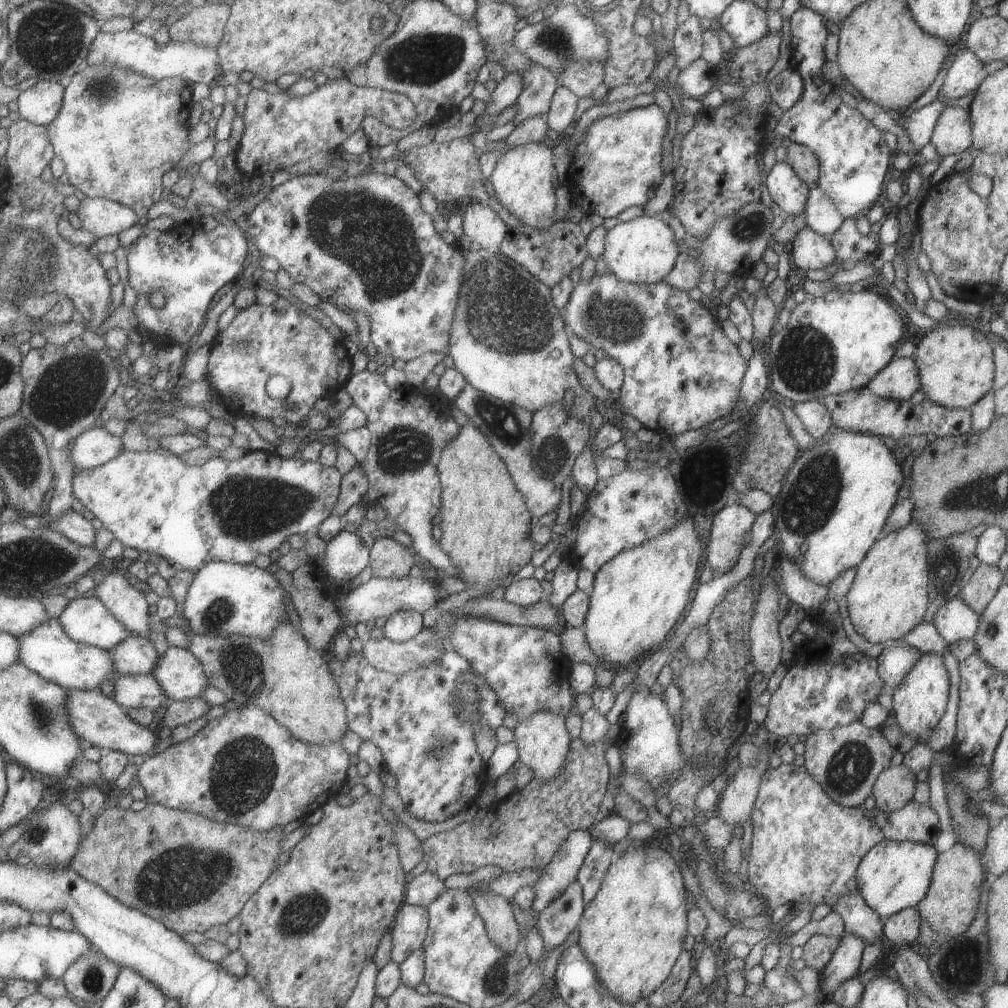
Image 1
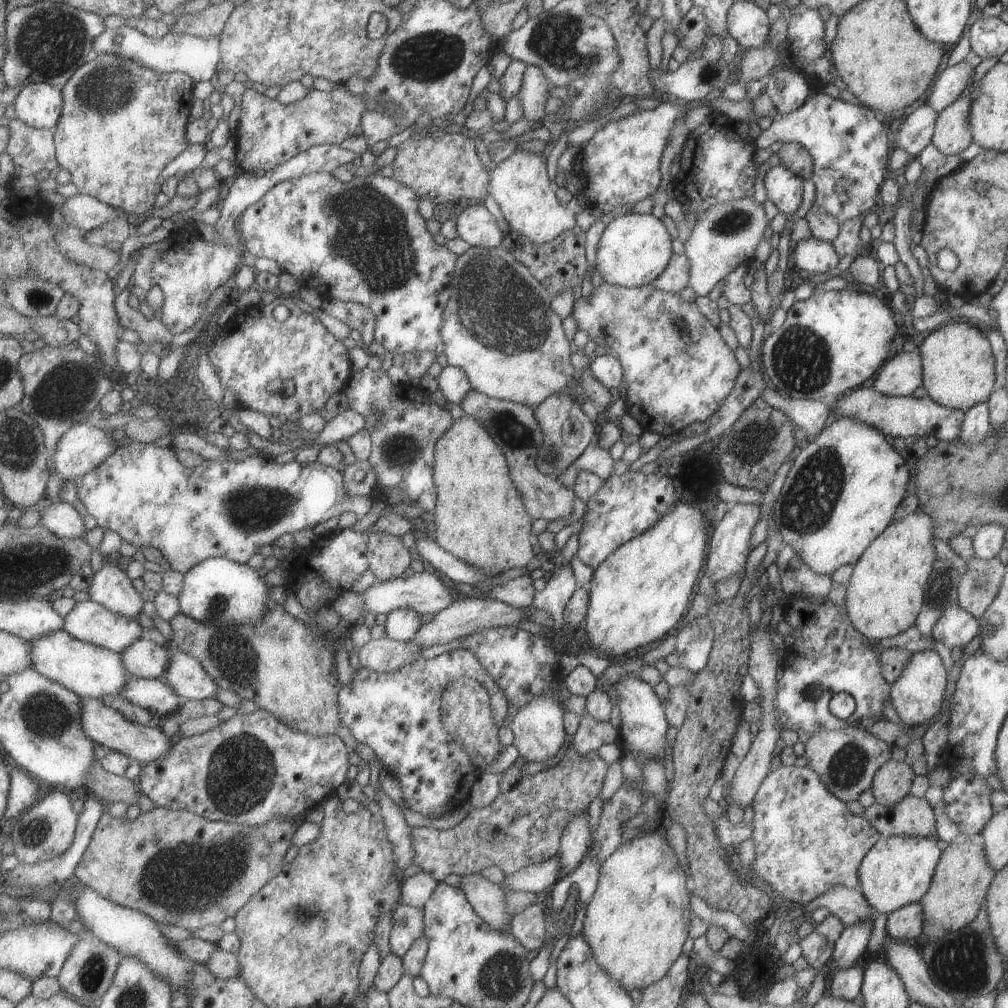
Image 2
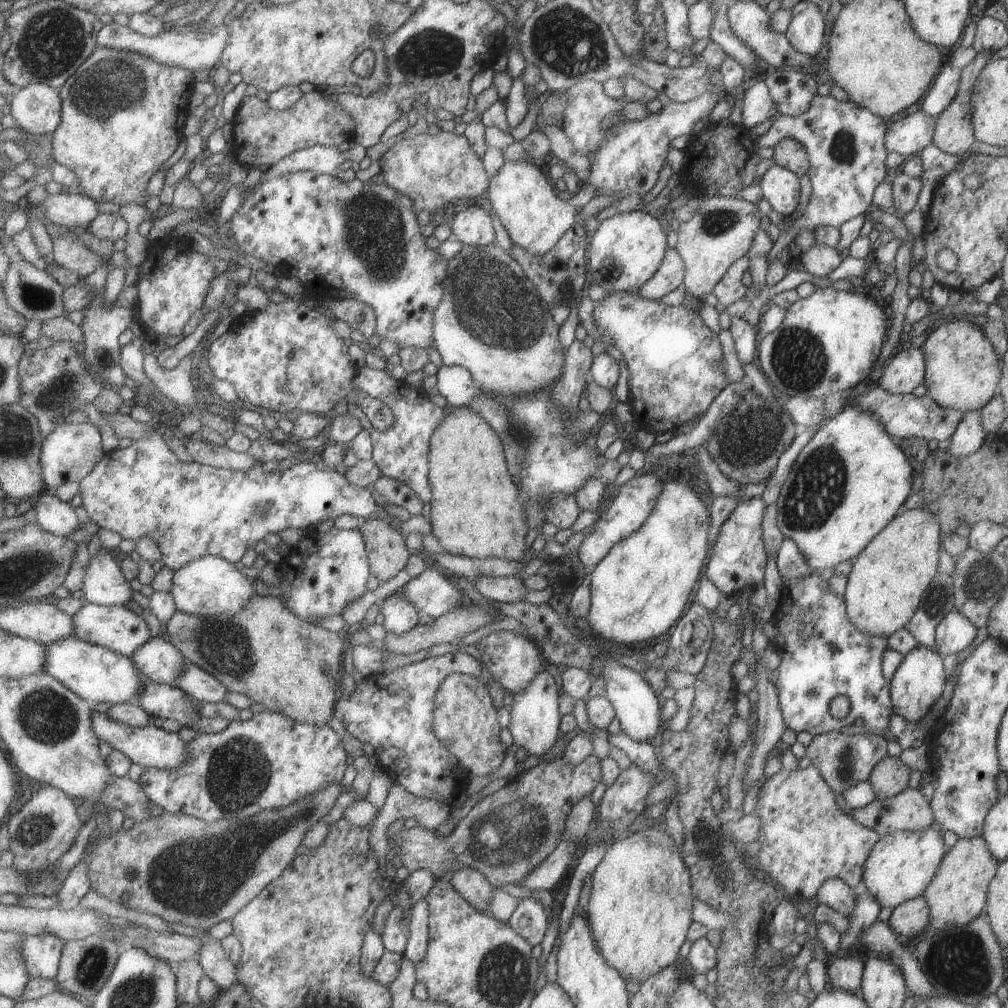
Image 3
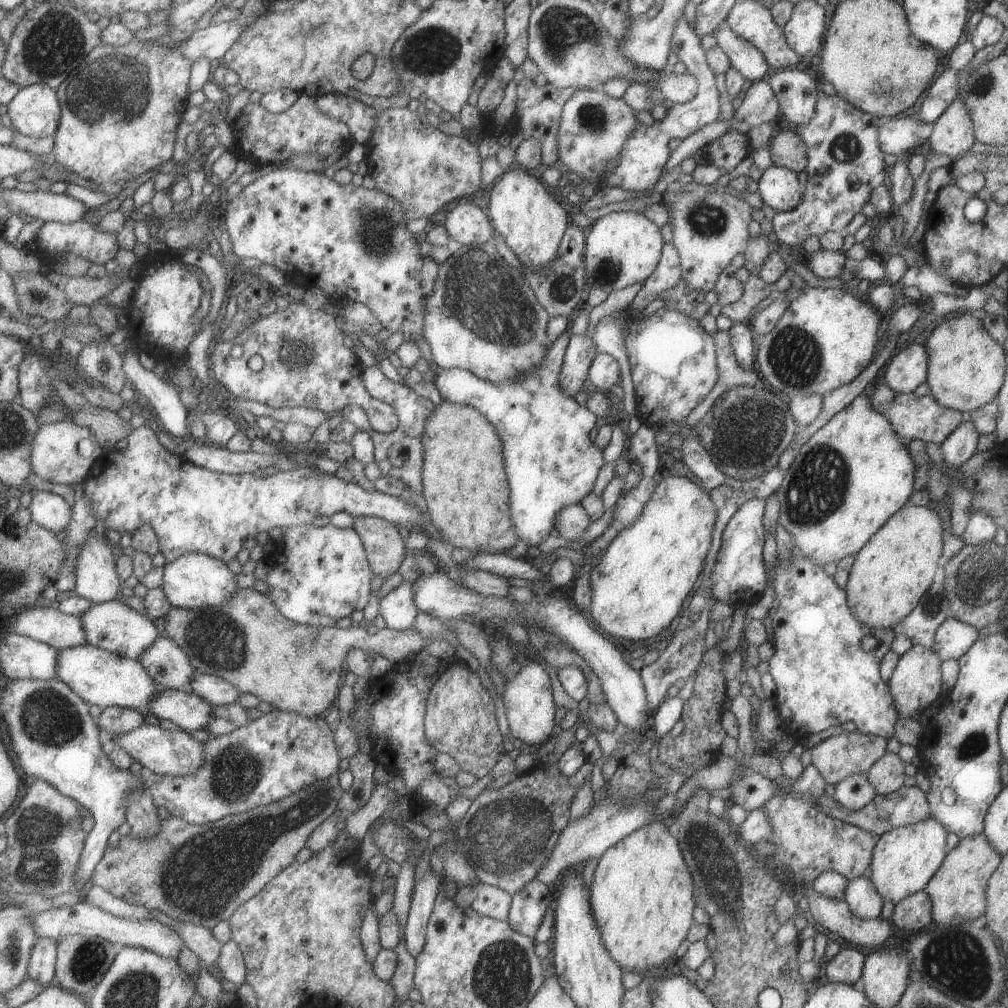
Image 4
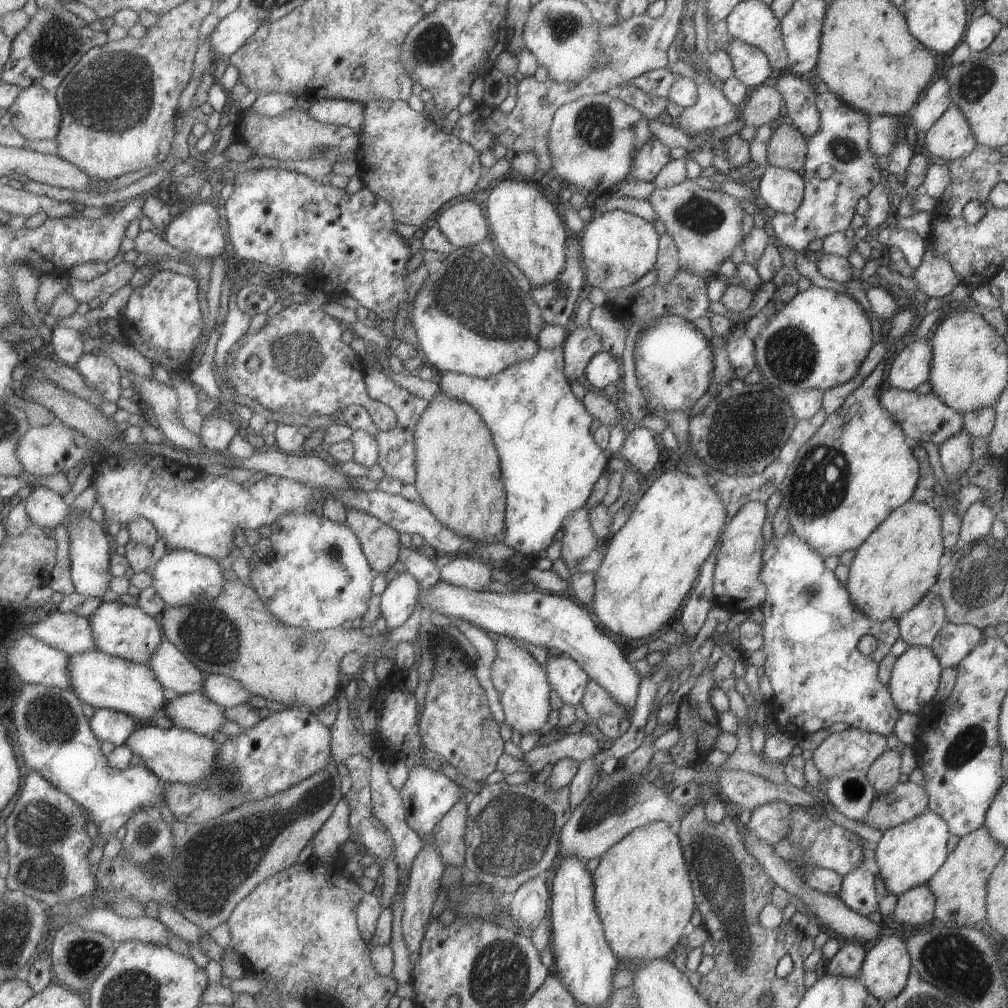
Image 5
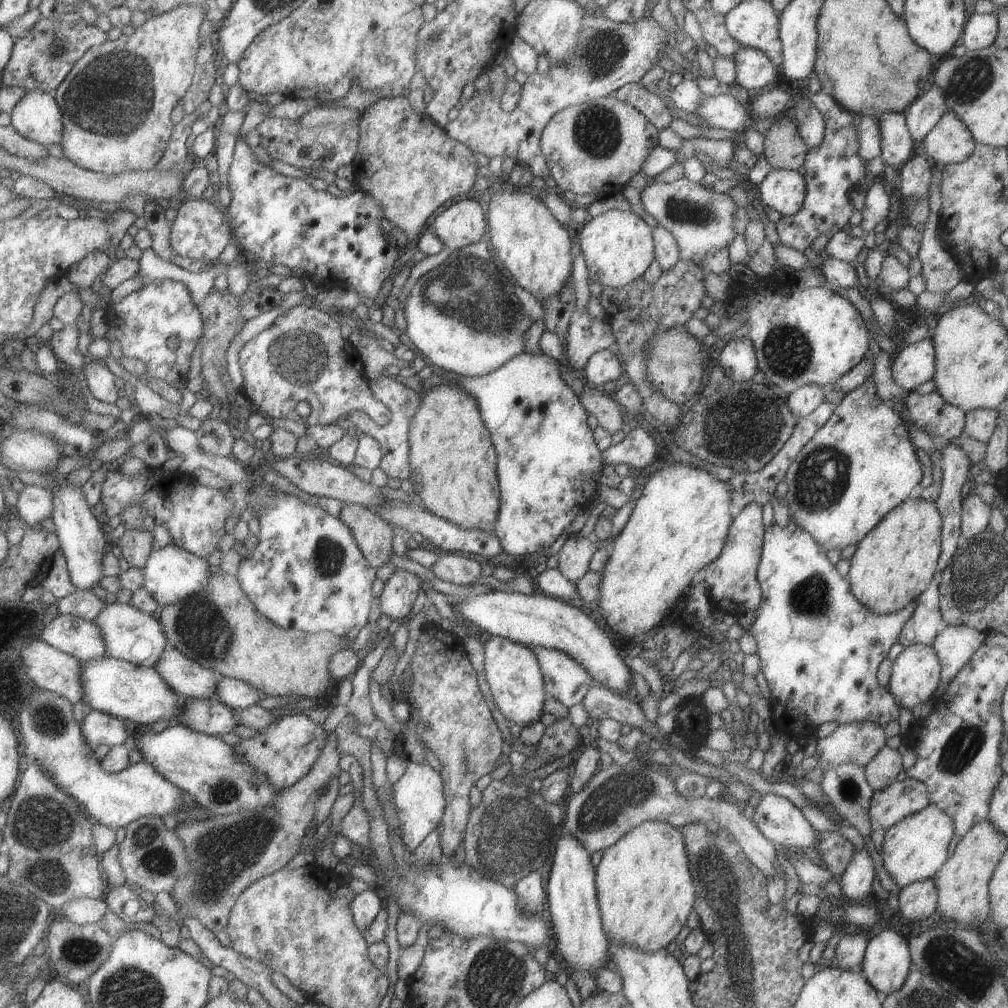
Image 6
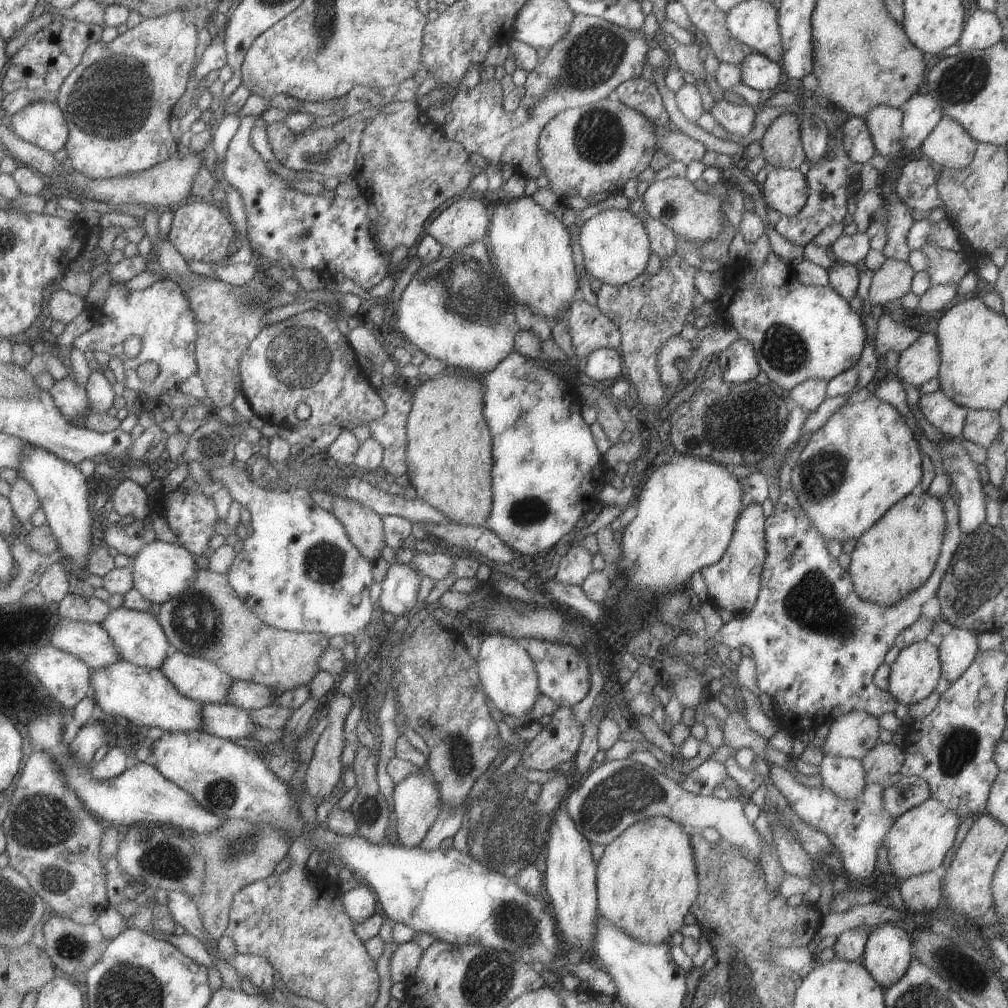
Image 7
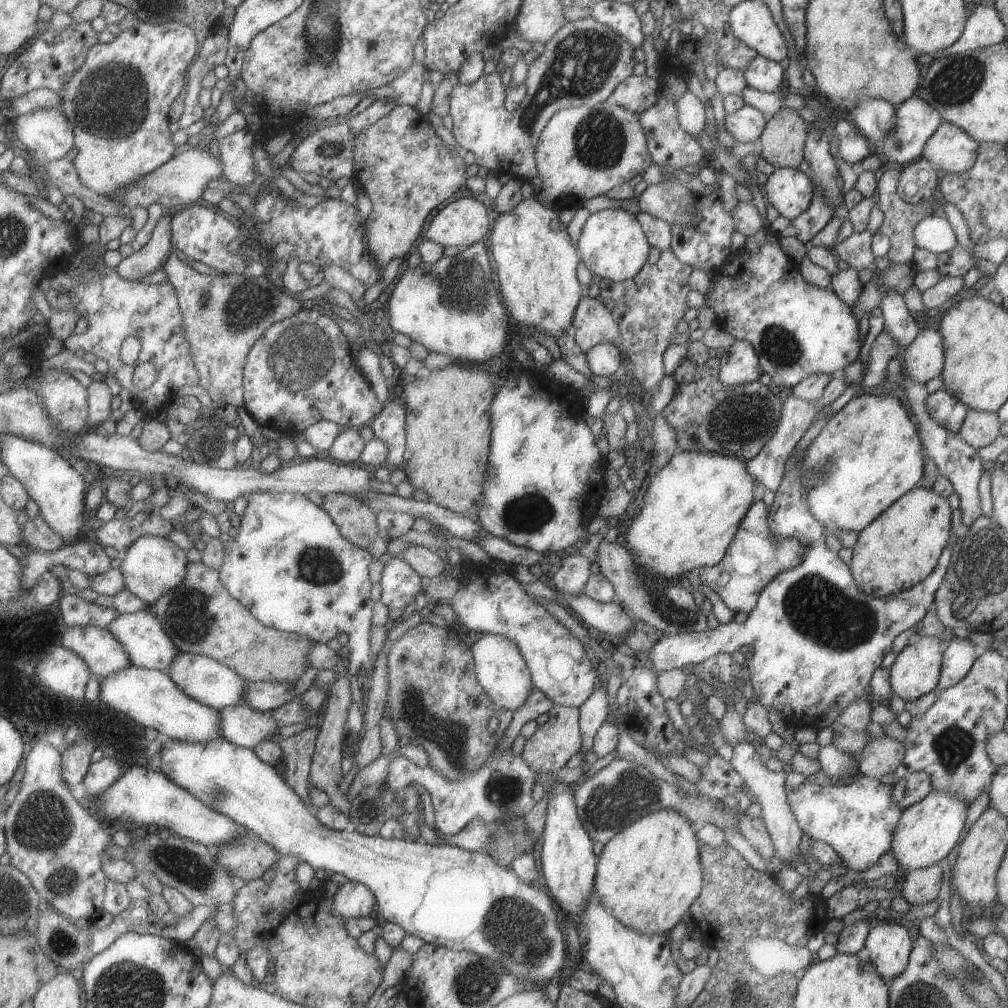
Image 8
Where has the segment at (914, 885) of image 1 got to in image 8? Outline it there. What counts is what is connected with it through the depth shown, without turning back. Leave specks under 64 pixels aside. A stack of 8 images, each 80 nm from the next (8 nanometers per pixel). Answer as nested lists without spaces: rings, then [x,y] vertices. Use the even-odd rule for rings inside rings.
[[[929,790],[929,794],[902,812],[891,840],[895,862],[907,871],[938,864],[959,840],[969,809],[969,802],[959,800],[947,790]]]

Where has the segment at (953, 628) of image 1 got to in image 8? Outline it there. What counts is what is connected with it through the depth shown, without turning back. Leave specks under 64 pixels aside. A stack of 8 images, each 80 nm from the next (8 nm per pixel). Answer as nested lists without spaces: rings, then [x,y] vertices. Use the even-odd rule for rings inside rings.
[[[950,638],[942,651],[940,676],[936,689],[954,686],[969,672],[976,660],[976,648],[967,638]]]

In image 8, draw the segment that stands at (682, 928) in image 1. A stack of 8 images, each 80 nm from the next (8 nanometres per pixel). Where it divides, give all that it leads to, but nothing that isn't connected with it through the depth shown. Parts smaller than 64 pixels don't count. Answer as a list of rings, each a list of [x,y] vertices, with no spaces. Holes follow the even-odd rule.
[[[661,808],[637,818],[604,845],[596,860],[593,884],[599,902],[615,916],[617,922],[625,924],[627,928],[639,930],[641,934],[665,934],[688,912],[691,902],[699,896],[703,884],[703,872],[699,862],[701,844],[691,826],[687,818],[683,818],[675,810]]]

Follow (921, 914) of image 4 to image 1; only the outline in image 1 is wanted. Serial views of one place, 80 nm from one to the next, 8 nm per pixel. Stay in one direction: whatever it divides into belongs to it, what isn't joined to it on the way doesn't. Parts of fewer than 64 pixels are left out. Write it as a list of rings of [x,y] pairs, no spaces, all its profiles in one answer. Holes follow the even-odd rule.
[[[915,907],[888,916],[882,925],[883,934],[892,947],[908,946],[911,942],[915,942],[919,928],[920,918]]]

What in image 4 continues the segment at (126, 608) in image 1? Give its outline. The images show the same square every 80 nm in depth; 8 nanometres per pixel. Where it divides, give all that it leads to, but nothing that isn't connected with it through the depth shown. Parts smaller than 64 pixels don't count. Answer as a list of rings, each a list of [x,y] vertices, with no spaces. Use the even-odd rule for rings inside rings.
[[[93,535],[82,545],[75,593],[94,603],[115,601],[123,584],[117,563],[118,558],[113,554],[113,546],[107,537]]]

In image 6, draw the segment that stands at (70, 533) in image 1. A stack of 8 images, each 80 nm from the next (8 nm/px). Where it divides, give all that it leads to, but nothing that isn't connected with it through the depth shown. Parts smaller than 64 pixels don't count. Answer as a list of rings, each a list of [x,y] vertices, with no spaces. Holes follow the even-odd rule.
[[[25,485],[19,493],[17,502],[17,515],[21,516],[27,526],[39,526],[39,522],[53,517],[55,510],[55,494],[49,488]]]

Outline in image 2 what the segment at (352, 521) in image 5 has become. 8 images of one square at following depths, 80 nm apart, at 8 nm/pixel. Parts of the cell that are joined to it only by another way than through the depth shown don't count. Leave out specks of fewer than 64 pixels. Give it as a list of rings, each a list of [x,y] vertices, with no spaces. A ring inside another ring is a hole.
[[[371,533],[368,539],[369,569],[379,581],[388,581],[401,577],[401,572],[409,566],[409,552],[401,544],[401,537],[387,533]]]

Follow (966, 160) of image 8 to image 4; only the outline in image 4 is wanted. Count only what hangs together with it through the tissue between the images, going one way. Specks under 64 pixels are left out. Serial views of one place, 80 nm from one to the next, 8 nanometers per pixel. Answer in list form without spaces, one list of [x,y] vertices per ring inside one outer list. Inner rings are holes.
[[[957,95],[933,122],[928,138],[930,152],[949,157],[963,155],[975,142],[972,120],[964,100]]]

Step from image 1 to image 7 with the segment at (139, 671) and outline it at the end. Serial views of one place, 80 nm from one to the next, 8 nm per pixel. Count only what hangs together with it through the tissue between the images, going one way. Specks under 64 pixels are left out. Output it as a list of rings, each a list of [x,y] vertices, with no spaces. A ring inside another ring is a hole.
[[[177,650],[169,656],[162,670],[191,700],[200,701],[203,705],[229,703],[235,679],[211,660]]]

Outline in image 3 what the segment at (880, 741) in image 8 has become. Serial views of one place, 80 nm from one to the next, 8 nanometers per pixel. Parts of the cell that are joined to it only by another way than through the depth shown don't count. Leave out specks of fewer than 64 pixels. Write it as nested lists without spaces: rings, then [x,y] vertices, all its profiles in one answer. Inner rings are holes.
[[[889,756],[881,759],[870,772],[868,781],[871,783],[874,795],[883,800],[907,788],[910,768],[899,758]]]

